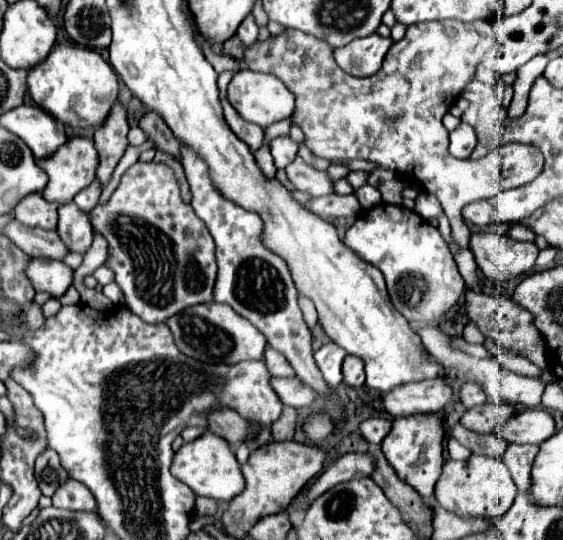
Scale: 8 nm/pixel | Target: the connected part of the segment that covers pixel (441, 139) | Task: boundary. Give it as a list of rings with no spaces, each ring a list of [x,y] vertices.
[[[442,20],[442,22],[422,22],[408,26],[402,40],[394,42],[388,50],[380,72],[368,78],[352,78],[346,74],[332,56],[332,46],[312,34],[286,28],[280,36],[270,36],[266,42],[254,42],[244,50],[244,64],[248,70],[266,72],[280,78],[286,88],[296,96],[296,108],[292,124],[300,126],[306,140],[304,144],[320,158],[328,160],[372,160],[382,168],[398,172],[402,176],[412,176],[420,186],[434,184],[434,196],[440,200],[444,212],[450,218],[452,240],[458,248],[468,248],[470,230],[462,218],[462,208],[470,202],[496,196],[508,188],[528,184],[542,172],[544,158],[540,150],[528,144],[504,144],[480,160],[456,160],[448,154],[448,130],[442,124],[442,116],[452,106],[454,96],[460,96],[462,88],[474,78],[474,70],[480,60],[496,44],[492,22],[474,20]]]

